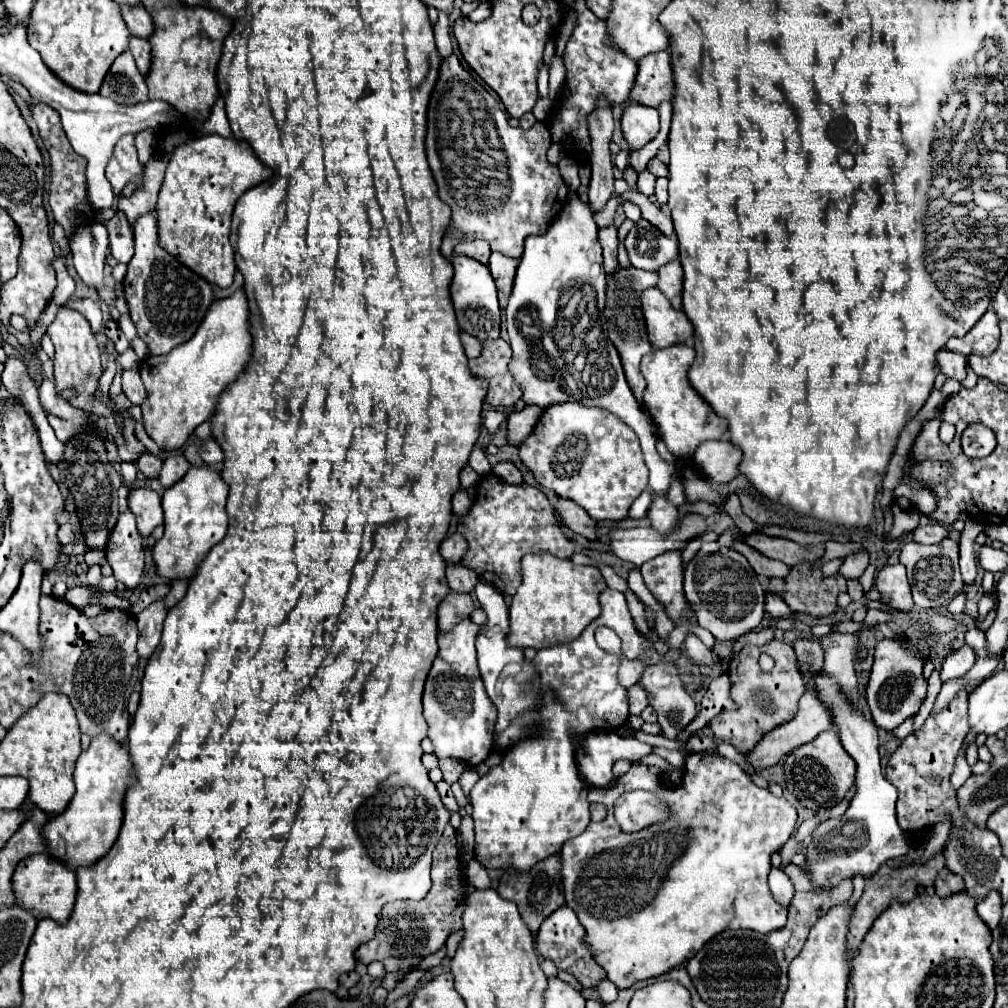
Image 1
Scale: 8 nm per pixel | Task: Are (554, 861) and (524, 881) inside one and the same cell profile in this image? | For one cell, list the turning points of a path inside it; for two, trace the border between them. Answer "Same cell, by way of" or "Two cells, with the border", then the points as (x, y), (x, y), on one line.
Same cell, by way of (539, 868)

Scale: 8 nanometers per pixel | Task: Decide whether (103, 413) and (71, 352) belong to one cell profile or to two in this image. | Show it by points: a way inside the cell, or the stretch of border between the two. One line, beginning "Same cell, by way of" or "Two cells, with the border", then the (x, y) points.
Two cells, with the border (54, 380), (58, 391), (72, 387), (75, 388), (77, 395), (72, 403), (77, 408), (90, 409), (93, 394), (98, 389)

